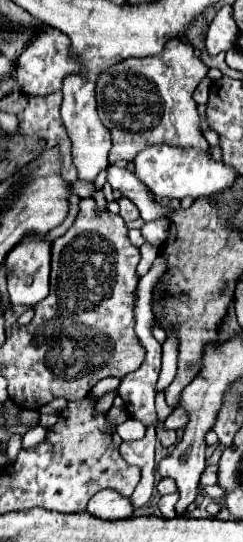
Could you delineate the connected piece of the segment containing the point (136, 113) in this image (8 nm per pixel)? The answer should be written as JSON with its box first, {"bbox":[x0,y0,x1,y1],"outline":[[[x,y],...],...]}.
{"bbox":[96,39,210,163],"outline":[[[180,39],[170,41],[160,55],[144,57],[144,59],[126,59],[112,67],[110,71],[102,73],[96,85],[96,99],[98,99],[98,113],[102,123],[112,133],[112,149],[110,149],[110,163],[124,159],[134,161],[136,155],[144,147],[152,147],[152,143],[168,143],[174,147],[196,147],[210,155],[210,145],[202,135],[200,129],[200,113],[192,99],[194,89],[206,77],[208,67],[194,55],[190,45],[184,45]]]}

